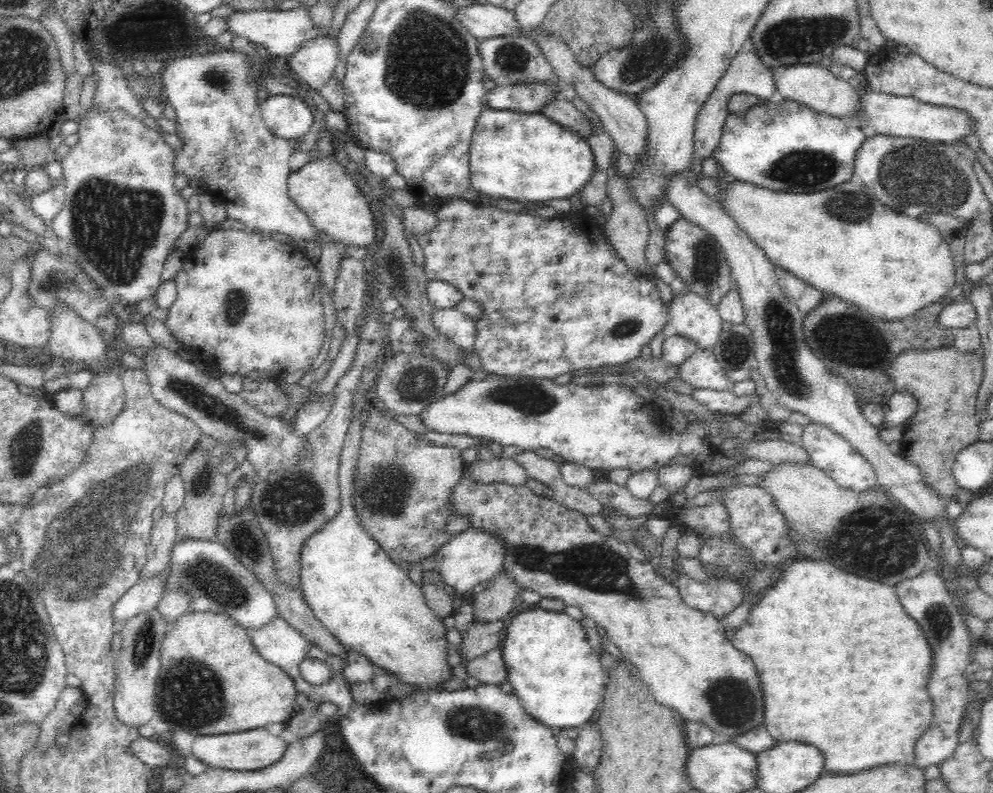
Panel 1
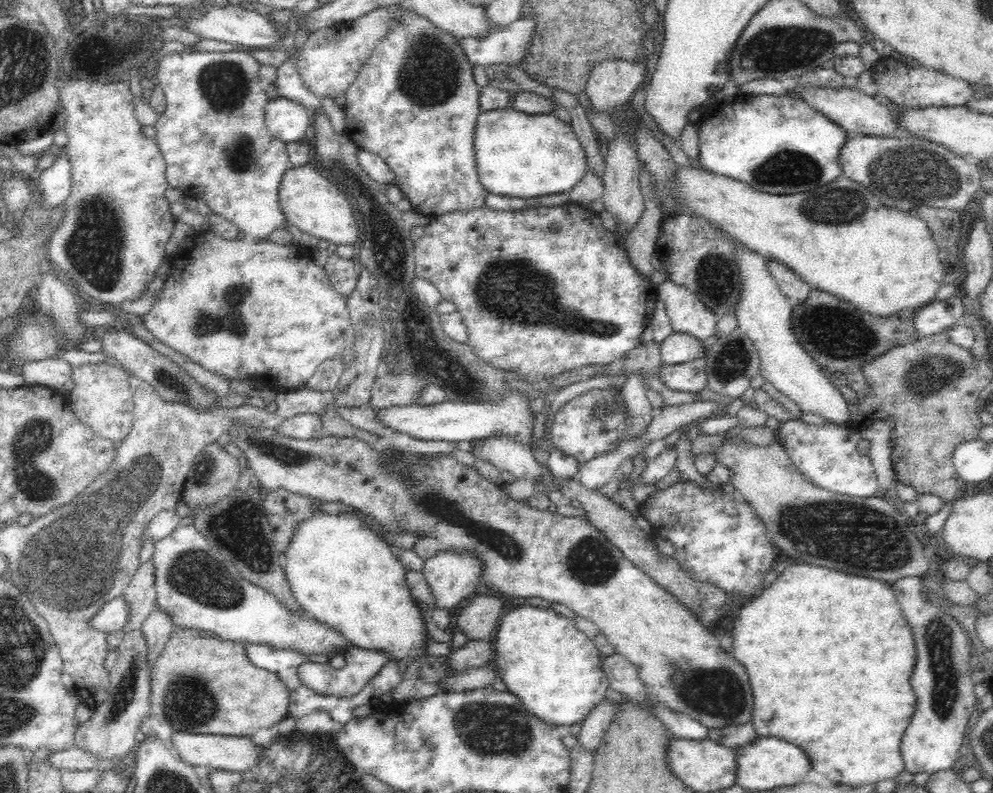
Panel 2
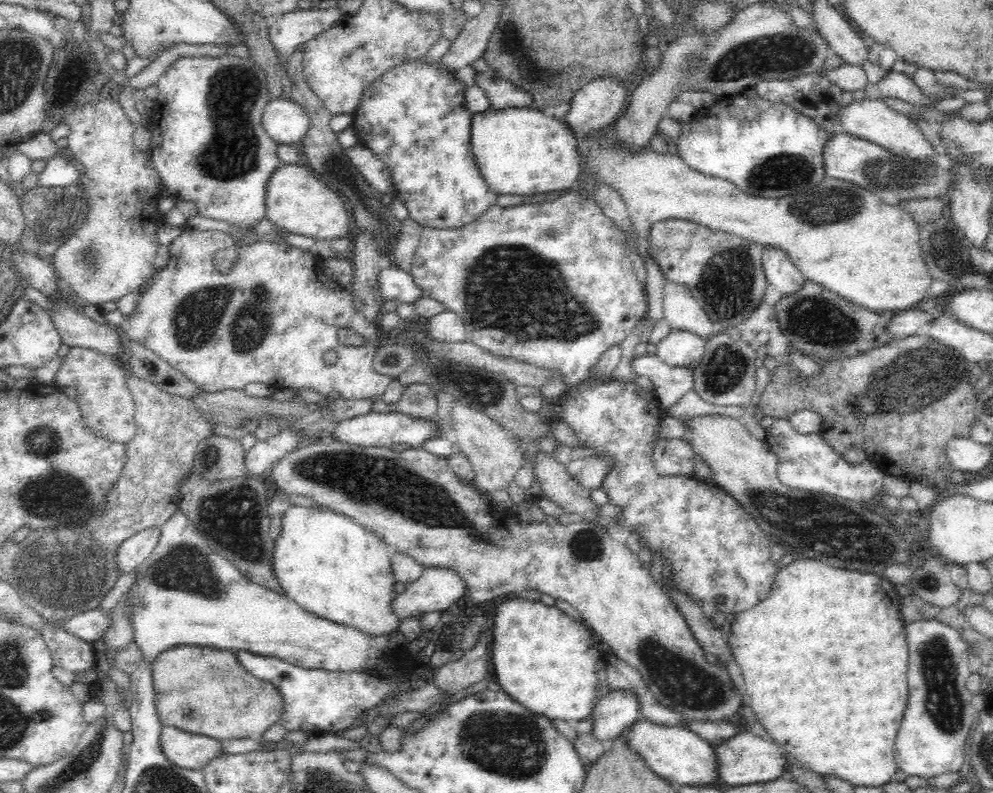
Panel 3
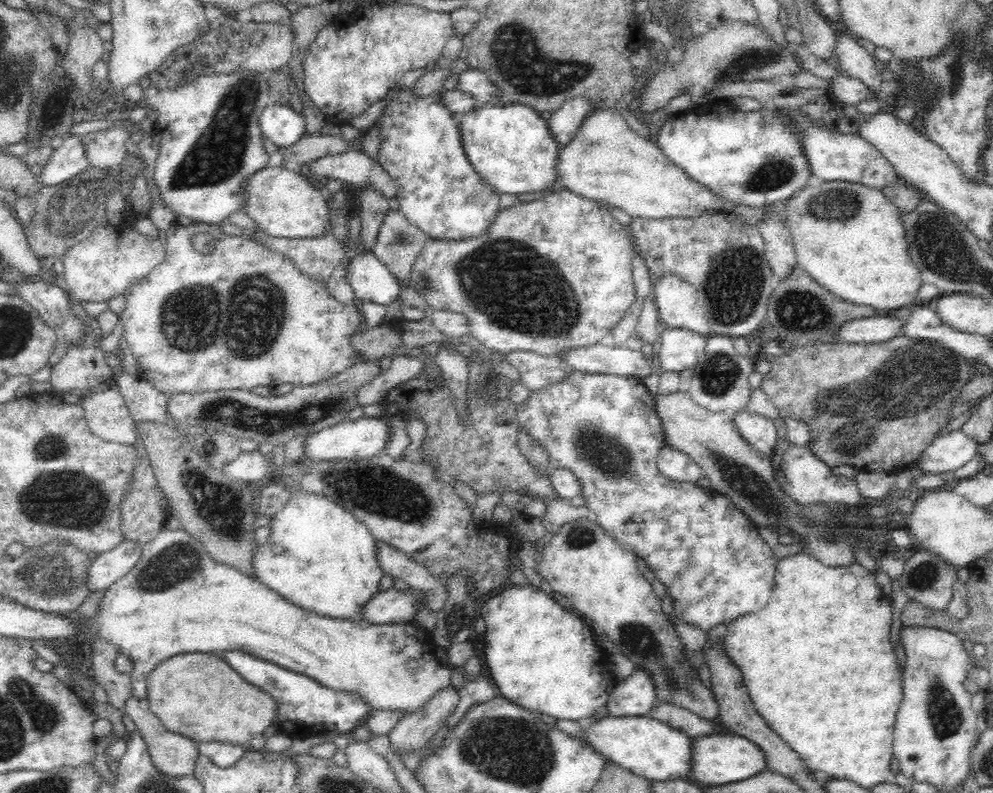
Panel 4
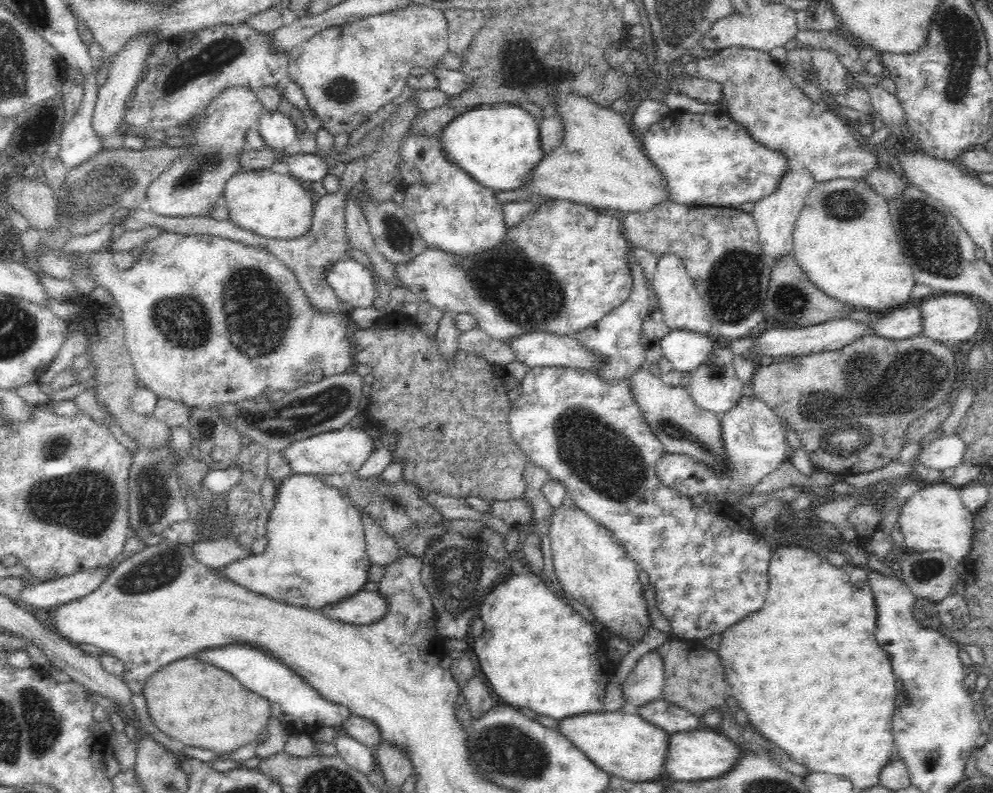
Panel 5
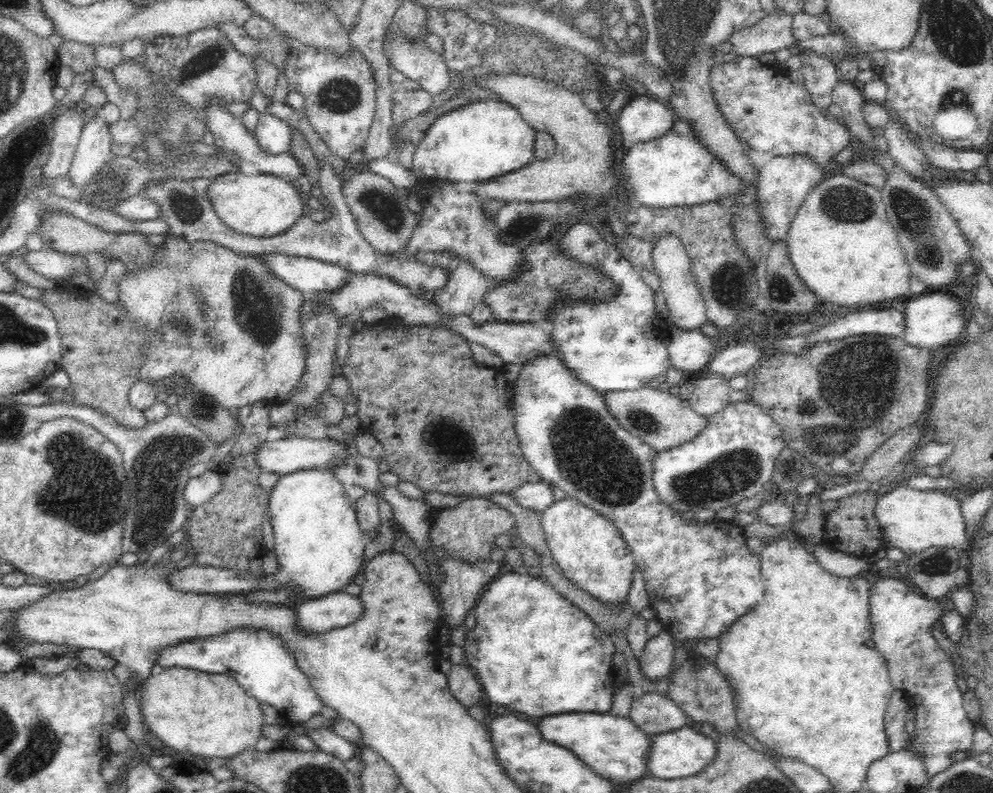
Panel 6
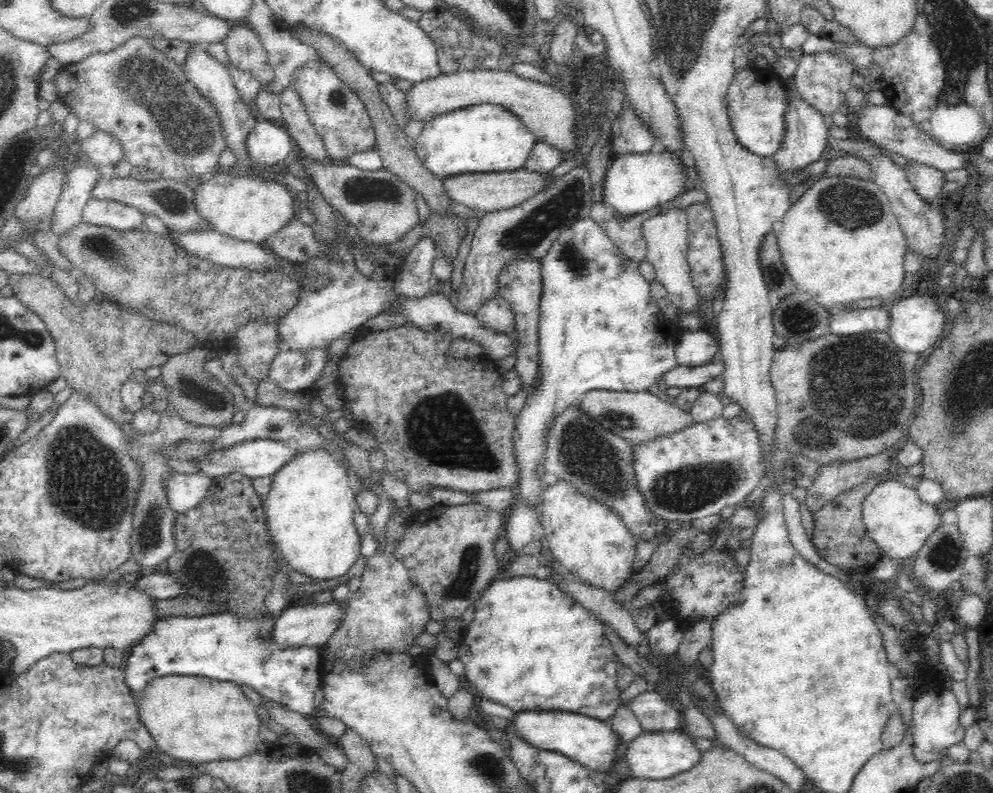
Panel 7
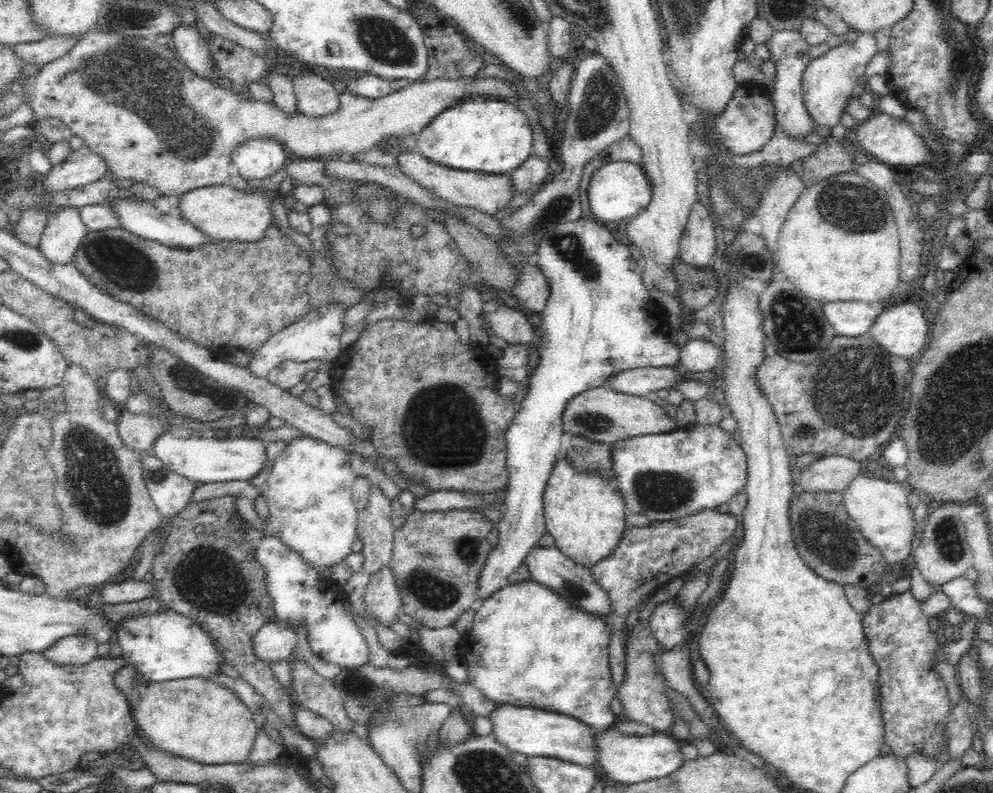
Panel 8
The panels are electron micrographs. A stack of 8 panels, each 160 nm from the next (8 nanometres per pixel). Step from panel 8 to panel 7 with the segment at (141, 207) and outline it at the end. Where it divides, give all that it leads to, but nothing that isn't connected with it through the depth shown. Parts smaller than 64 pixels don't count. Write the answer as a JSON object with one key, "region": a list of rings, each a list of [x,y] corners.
{"region":[[[168,228],[168,240],[180,245],[185,252],[193,256],[226,267],[266,270],[279,263],[277,258],[269,250],[260,247],[259,243],[236,240],[212,228],[202,228],[202,230],[198,228],[198,230],[184,230],[184,232]]]}

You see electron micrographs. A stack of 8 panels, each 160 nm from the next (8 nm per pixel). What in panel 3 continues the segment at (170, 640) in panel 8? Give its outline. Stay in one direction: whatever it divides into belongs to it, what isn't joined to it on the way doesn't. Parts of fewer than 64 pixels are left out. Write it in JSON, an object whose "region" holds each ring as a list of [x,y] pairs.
{"region":[[[234,651],[236,659],[256,679],[270,681],[279,690],[285,710],[278,719],[288,732],[302,730],[308,734],[341,732],[355,727],[368,710],[393,696],[399,677],[393,683],[370,677],[366,673],[342,673],[324,669],[307,669],[286,663],[271,656],[258,656],[248,651]]]}

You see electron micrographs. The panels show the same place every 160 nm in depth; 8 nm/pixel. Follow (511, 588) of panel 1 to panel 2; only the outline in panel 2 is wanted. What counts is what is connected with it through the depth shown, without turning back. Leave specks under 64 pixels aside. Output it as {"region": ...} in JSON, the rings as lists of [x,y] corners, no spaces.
{"region":[[[481,594],[472,598],[459,613],[457,630],[460,630],[468,640],[488,640],[494,637],[494,632],[505,611],[501,596]]]}

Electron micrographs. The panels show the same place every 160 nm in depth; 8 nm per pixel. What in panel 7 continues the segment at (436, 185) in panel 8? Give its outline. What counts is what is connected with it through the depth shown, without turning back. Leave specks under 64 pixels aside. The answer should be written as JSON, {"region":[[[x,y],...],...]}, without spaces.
{"region":[[[524,168],[514,171],[500,172],[470,172],[466,174],[457,174],[456,176],[446,176],[440,178],[444,191],[456,203],[468,206],[474,210],[484,213],[494,212],[500,209],[512,208],[528,200],[540,192],[550,179],[545,173],[530,172]]]}

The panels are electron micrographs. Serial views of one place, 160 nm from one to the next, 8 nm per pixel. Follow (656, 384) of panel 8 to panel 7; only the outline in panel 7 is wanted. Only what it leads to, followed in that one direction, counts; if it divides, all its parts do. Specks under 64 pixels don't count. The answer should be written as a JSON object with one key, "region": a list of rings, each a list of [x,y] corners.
{"region":[[[718,358],[695,367],[674,365],[658,376],[656,384],[664,383],[668,388],[694,388],[701,389],[703,384],[720,376],[724,363]]]}

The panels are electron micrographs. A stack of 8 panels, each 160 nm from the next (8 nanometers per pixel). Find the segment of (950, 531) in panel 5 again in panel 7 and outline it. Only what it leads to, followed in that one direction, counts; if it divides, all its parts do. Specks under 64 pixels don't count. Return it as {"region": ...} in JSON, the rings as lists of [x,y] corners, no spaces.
{"region":[[[880,479],[862,500],[862,521],[870,538],[880,547],[884,557],[910,560],[922,548],[926,538],[942,523],[936,505],[920,501],[917,490],[907,488],[897,479]]]}

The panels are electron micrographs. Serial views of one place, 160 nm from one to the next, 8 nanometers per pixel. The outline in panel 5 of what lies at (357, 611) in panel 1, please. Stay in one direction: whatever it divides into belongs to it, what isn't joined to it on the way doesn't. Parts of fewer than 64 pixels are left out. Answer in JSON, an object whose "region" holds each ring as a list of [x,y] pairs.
{"region":[[[293,474],[284,479],[275,496],[276,507],[271,511],[267,523],[266,550],[262,554],[250,554],[230,562],[214,571],[249,592],[297,607],[322,608],[362,591],[371,562],[367,555],[361,513],[338,488],[328,486],[320,478],[316,475]]]}

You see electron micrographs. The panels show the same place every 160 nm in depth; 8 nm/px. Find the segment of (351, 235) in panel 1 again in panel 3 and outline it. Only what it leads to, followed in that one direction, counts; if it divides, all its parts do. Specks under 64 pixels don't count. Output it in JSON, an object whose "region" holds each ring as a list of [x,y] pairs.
{"region":[[[304,162],[280,164],[266,182],[264,217],[282,234],[300,234],[326,242],[332,238],[342,238],[350,232],[348,209],[340,193],[326,186]]]}

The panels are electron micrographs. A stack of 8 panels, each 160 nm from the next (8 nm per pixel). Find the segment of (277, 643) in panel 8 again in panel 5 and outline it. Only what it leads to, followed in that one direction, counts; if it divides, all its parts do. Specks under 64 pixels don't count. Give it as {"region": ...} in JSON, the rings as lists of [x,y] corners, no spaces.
{"region":[[[362,590],[340,602],[326,604],[319,612],[334,621],[366,625],[380,620],[386,614],[386,599],[382,599],[377,592]]]}

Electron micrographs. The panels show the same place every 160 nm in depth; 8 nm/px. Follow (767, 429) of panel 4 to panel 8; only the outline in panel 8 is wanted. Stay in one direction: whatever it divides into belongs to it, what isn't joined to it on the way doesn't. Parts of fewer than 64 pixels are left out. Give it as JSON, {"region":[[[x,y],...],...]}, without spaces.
{"region":[[[692,423],[684,427],[679,427],[672,432],[642,435],[642,436],[630,436],[626,440],[618,440],[611,444],[611,460],[613,463],[613,477],[616,483],[617,489],[619,490],[626,508],[632,513],[643,515],[652,521],[670,521],[676,518],[686,517],[690,514],[701,512],[702,510],[713,510],[717,509],[717,506],[726,505],[726,502],[734,496],[734,494],[741,494],[746,487],[747,482],[747,459],[744,455],[743,449],[741,448],[740,441],[738,438],[732,437],[730,433],[726,433],[720,429],[720,425],[701,425],[698,423]]]}

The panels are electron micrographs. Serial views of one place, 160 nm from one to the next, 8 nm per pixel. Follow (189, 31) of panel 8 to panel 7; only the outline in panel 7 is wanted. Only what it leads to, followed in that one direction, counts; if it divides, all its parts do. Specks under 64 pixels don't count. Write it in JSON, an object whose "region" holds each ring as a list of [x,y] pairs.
{"region":[[[191,44],[189,54],[182,67],[188,80],[202,93],[202,96],[205,96],[210,101],[210,104],[214,105],[216,113],[220,115],[227,148],[230,148],[236,154],[239,162],[246,163],[246,136],[257,124],[259,118],[256,117],[256,112],[242,100],[228,66],[211,56],[207,52],[205,45]]]}

